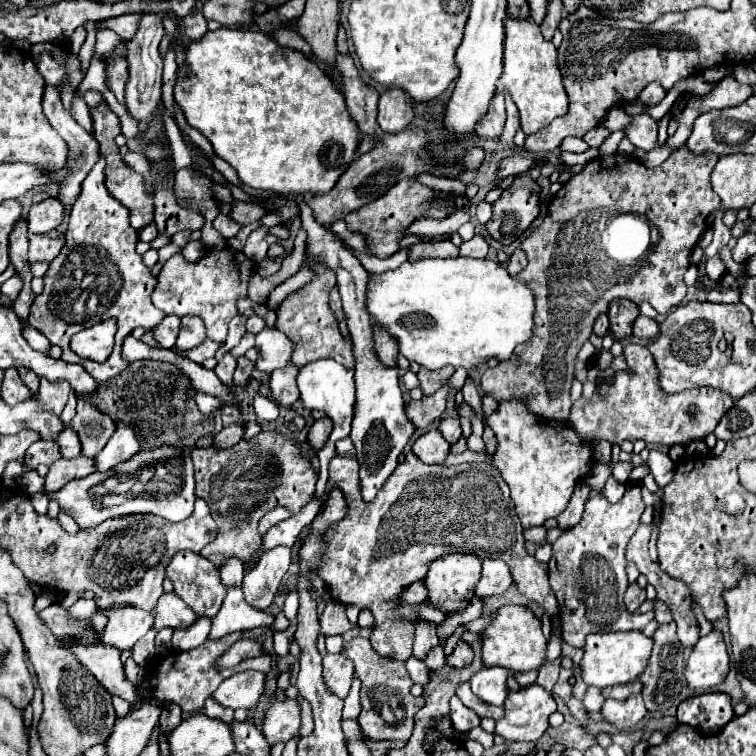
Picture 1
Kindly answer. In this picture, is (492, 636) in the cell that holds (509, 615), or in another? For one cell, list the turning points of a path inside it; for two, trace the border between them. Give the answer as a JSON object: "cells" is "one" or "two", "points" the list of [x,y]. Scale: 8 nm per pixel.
{"cells":"one","points":[[498,625]]}

